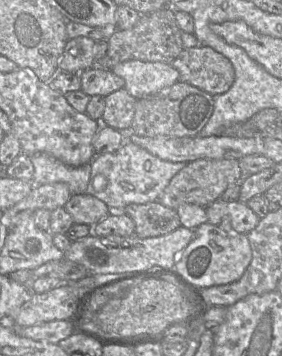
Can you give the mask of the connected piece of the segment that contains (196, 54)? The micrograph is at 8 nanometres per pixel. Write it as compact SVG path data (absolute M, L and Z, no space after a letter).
M209 46L184 49L171 65L179 71L180 80L212 95L227 92L235 81L230 59Z

